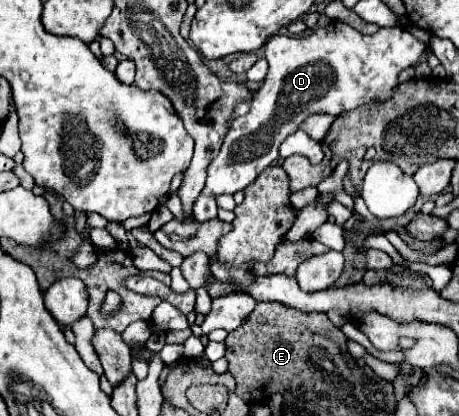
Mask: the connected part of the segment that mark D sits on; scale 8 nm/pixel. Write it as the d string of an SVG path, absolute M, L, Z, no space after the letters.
M330 22L328 26L314 30L310 36L294 38L276 34L266 42L266 60L268 60L268 76L260 90L256 90L254 100L250 104L250 112L246 116L238 116L220 148L220 154L210 162L206 172L206 184L202 194L236 194L244 190L248 184L256 180L262 168L268 168L274 160L278 160L278 146L282 140L298 130L298 124L314 112L326 114L342 114L354 110L356 106L386 100L390 98L390 90L398 86L398 72L418 64L426 52L426 44L408 34L404 28L380 28L376 34L368 36L344 22Z

